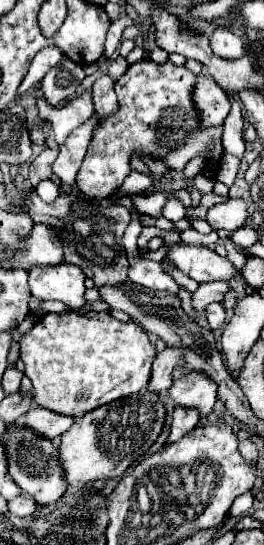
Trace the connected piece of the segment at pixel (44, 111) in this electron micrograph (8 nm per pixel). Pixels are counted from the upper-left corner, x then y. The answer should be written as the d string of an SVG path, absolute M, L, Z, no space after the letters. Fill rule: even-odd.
M40 83L35 86L39 118L43 121L51 121L55 139L59 145L63 145L63 141L69 137L69 133L91 117L91 113L93 113L91 89L87 89L83 95L79 95L77 101L67 103L59 109L59 107L52 107L46 102Z

